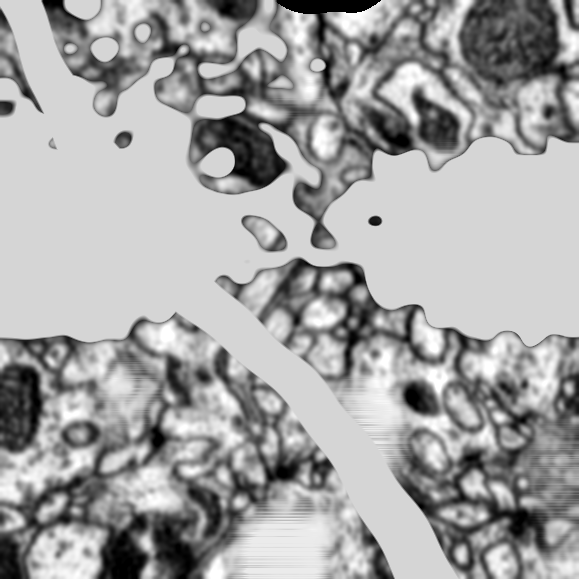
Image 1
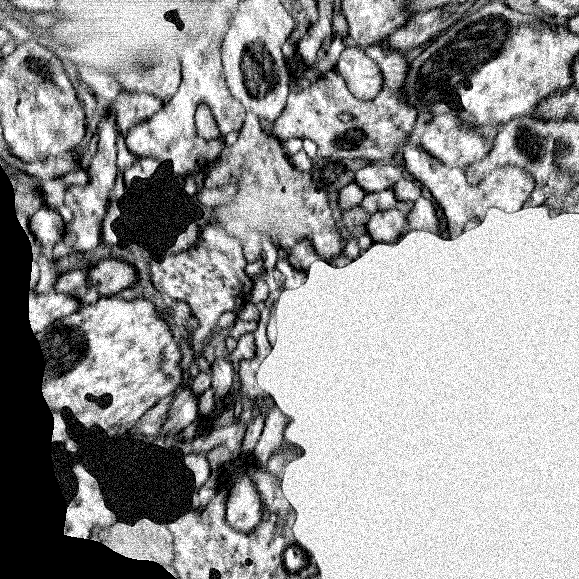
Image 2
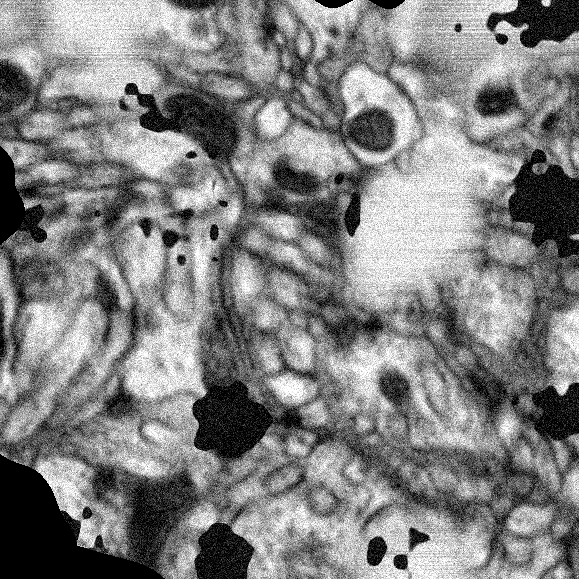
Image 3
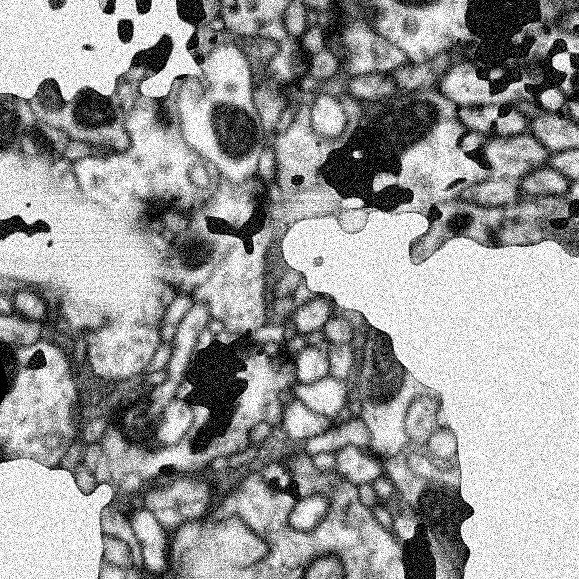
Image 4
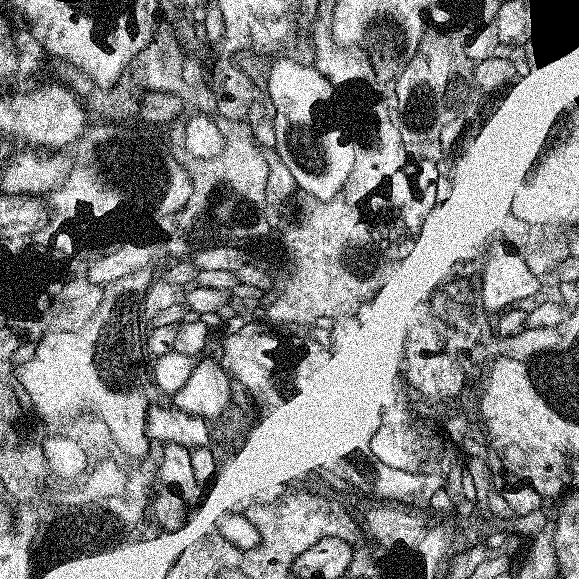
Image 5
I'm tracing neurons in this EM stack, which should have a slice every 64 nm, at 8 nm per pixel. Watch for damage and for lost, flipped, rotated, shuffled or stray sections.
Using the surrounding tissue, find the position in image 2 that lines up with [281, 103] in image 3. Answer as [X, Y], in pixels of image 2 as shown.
[345, 53]

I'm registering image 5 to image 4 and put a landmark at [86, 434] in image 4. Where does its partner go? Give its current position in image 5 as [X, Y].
[478, 449]

